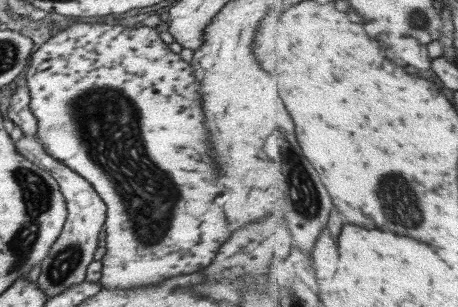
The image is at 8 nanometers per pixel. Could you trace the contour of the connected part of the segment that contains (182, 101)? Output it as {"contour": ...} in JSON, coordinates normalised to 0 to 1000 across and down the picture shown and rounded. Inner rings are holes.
{"contour":[[[159,75],[122,114],[111,117],[98,140],[63,182],[63,218],[55,231],[55,264],[66,326],[63,362],[79,388],[79,453],[92,469],[103,505],[122,518],[131,534],[177,573],[216,638],[231,674],[225,752],[229,752],[229,831],[221,853],[221,906],[214,912],[218,941],[286,941],[312,928],[349,928],[362,909],[417,893],[456,863],[483,792],[500,772],[500,720],[478,674],[478,629],[487,629],[487,603],[478,603],[478,550],[469,531],[469,505],[456,479],[452,420],[443,401],[441,309],[434,267],[424,248],[415,205],[378,173],[365,140],[356,140],[343,101],[330,88],[282,94],[269,81],[216,81],[216,75]],[[421,564],[448,564],[452,577],[439,590],[421,590]]]}

